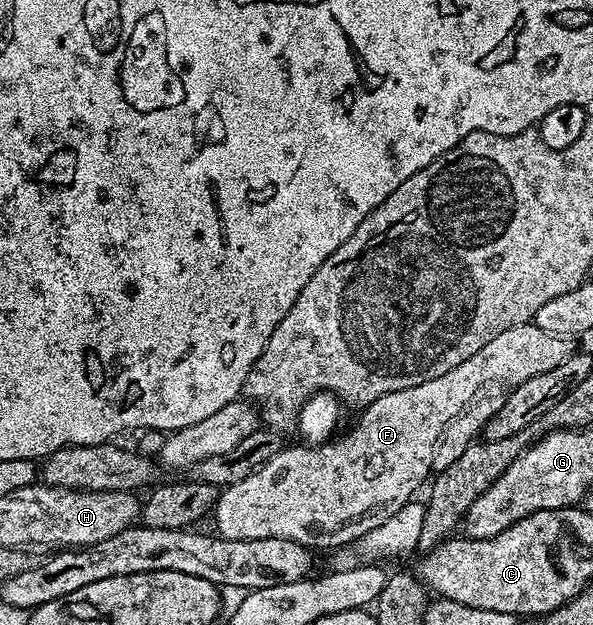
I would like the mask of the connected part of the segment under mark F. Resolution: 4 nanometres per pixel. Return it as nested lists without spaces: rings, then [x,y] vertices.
[[[527,322],[514,328],[506,328],[486,344],[470,360],[462,360],[458,368],[450,368],[446,376],[434,376],[434,380],[426,380],[426,384],[414,384],[414,388],[402,388],[398,392],[386,392],[386,396],[378,396],[378,400],[369,402],[363,407],[356,427],[345,438],[329,440],[323,445],[300,446],[289,445],[278,451],[275,456],[260,467],[255,474],[238,480],[232,486],[221,489],[216,499],[215,533],[230,540],[246,540],[247,538],[281,538],[294,540],[298,544],[317,551],[347,546],[348,543],[361,538],[370,528],[378,528],[398,512],[407,502],[413,501],[416,489],[427,483],[430,478],[430,459],[440,432],[470,404],[472,398],[485,388],[492,388],[497,382],[500,388],[511,388],[530,380],[534,376],[542,376],[550,372],[550,368],[558,368],[565,357],[573,353],[571,341],[559,334],[551,334]]]

